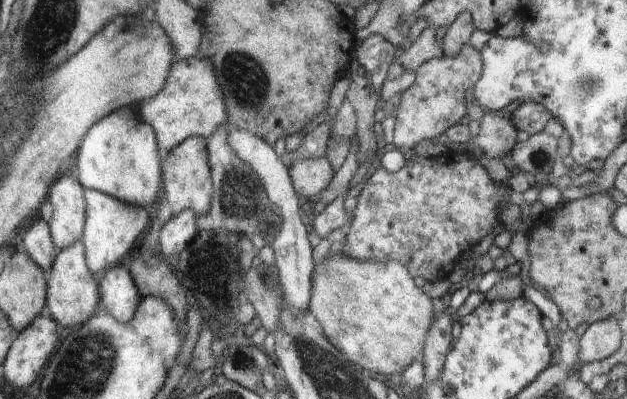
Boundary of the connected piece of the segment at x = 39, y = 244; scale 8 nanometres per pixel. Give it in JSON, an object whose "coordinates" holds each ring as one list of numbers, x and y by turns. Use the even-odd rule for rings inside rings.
{"coordinates":[[42,219,33,223,31,229,25,233,23,243,27,255,31,256,32,260,41,268,51,271,60,250,53,244,48,223]]}

